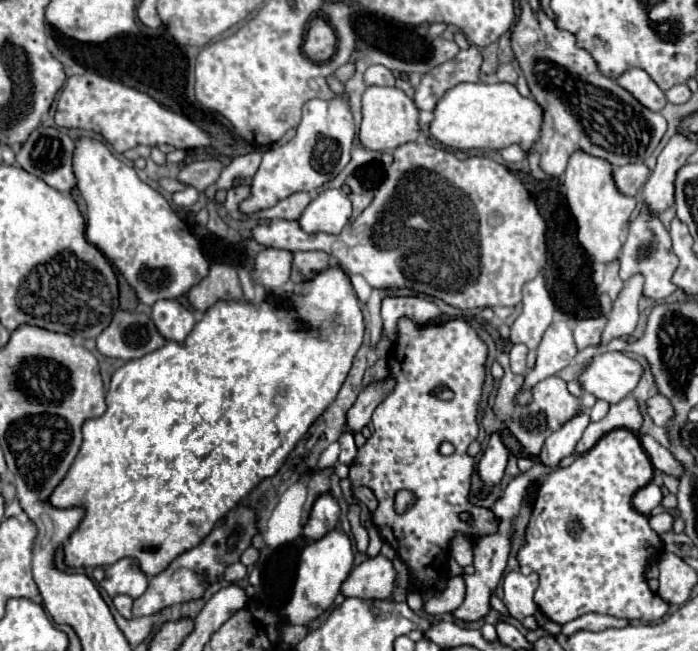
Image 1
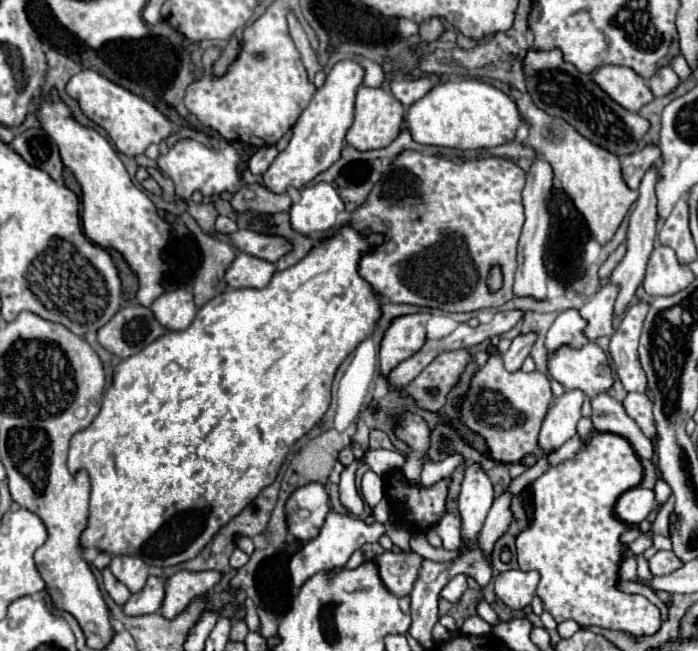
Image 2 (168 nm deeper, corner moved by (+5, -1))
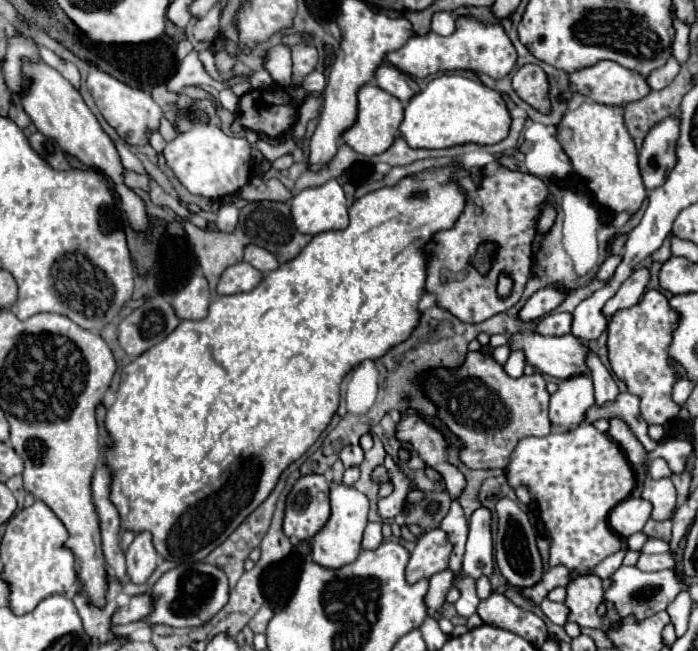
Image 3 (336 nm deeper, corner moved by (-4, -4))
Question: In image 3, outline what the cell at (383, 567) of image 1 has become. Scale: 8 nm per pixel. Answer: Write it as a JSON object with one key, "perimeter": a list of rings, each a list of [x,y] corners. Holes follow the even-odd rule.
{"perimeter":[[[441,528],[429,530],[411,552],[411,560],[407,564],[407,580],[415,584],[421,578],[431,578],[437,572],[447,570],[449,556],[453,552],[453,544],[447,538],[447,532]]]}

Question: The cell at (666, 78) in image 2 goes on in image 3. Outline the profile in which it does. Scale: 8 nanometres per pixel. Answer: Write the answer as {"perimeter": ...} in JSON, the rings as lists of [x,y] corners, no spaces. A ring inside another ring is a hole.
{"perimeter":[[[671,56],[663,68],[653,70],[645,80],[651,86],[651,90],[663,90],[665,86],[669,86],[673,82],[677,72],[679,72],[679,62],[675,60],[675,56]]]}

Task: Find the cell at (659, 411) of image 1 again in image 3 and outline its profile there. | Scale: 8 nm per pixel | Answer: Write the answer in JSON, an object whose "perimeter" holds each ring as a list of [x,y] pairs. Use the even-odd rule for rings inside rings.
{"perimeter":[[[625,392],[625,394],[619,394],[617,400],[607,402],[607,404],[603,404],[603,406],[593,404],[593,406],[587,410],[583,422],[585,422],[585,424],[593,424],[593,422],[599,420],[599,418],[607,418],[607,420],[609,420],[609,418],[621,418],[621,420],[629,426],[629,430],[633,432],[633,436],[643,444],[643,448],[645,448],[647,452],[651,452],[651,450],[657,448],[657,442],[651,440],[649,434],[647,434],[647,424],[645,424],[645,420],[641,420],[641,416],[639,416],[639,400],[637,400],[637,396]]]}

